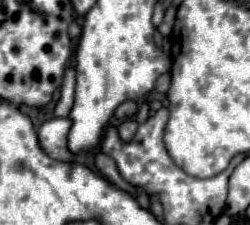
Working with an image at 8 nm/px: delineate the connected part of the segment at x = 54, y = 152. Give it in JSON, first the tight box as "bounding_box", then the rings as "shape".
{"bounding_box":[38,118,76,162],"shape":[[[52,118],[38,128],[40,146],[44,148],[44,152],[50,158],[56,158],[60,162],[70,162],[70,160],[76,158],[68,150],[68,130],[70,130],[70,126],[72,126],[70,118]]]}

